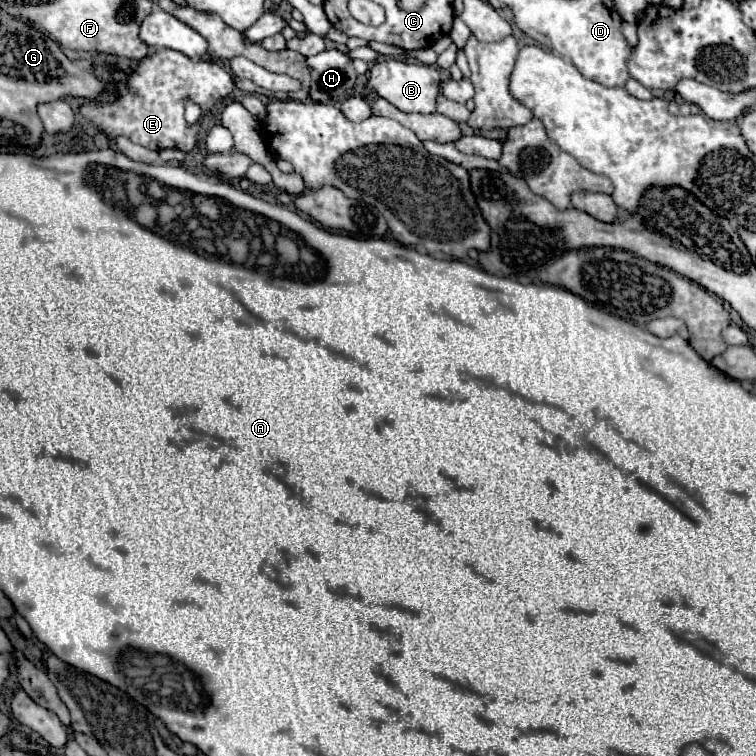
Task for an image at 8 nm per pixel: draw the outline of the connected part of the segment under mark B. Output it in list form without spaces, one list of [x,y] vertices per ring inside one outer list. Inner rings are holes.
[[[401,59],[375,61],[367,79],[369,89],[373,89],[379,97],[387,99],[391,105],[395,105],[399,111],[405,113],[435,113],[435,99],[439,95],[439,85],[441,85],[441,73],[437,67]]]

